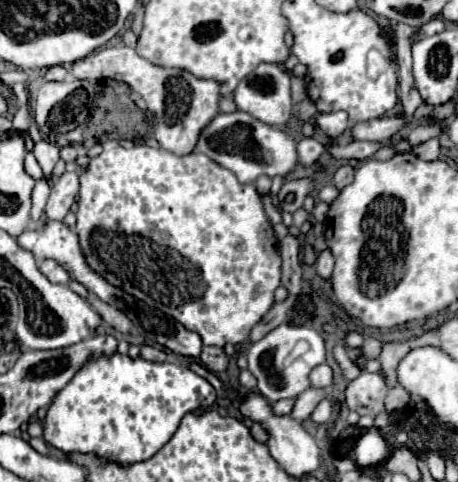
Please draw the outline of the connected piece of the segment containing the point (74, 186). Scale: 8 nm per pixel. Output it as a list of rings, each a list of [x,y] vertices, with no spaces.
[[[64,173],[60,179],[54,181],[48,205],[44,209],[46,217],[52,221],[62,221],[70,207],[74,205],[74,197],[78,193],[78,173]]]

